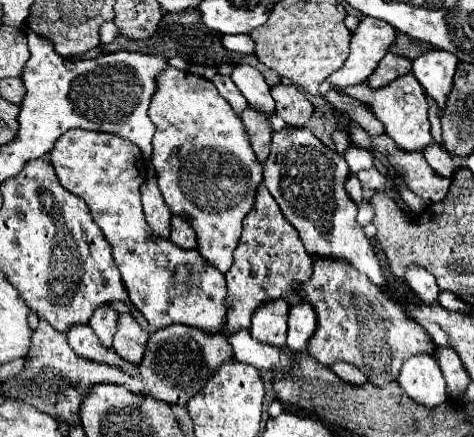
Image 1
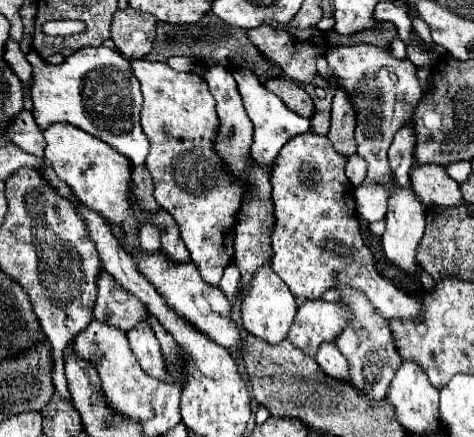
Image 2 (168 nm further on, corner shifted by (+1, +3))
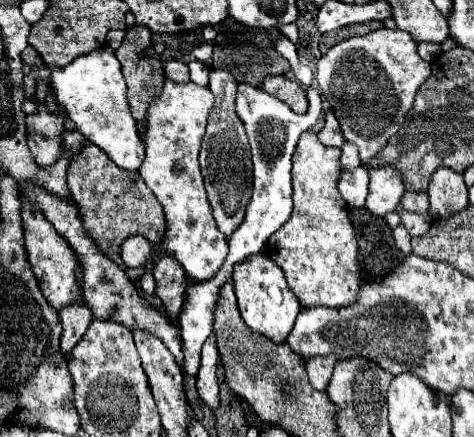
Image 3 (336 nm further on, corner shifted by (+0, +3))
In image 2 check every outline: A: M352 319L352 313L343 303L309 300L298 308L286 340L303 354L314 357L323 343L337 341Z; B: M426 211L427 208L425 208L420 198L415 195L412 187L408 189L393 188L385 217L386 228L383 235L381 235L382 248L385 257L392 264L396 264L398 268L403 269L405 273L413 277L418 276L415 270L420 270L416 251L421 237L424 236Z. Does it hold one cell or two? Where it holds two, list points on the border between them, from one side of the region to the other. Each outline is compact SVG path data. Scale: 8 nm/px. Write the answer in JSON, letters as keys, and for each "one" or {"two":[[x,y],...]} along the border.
{"A":"one","B":"one"}

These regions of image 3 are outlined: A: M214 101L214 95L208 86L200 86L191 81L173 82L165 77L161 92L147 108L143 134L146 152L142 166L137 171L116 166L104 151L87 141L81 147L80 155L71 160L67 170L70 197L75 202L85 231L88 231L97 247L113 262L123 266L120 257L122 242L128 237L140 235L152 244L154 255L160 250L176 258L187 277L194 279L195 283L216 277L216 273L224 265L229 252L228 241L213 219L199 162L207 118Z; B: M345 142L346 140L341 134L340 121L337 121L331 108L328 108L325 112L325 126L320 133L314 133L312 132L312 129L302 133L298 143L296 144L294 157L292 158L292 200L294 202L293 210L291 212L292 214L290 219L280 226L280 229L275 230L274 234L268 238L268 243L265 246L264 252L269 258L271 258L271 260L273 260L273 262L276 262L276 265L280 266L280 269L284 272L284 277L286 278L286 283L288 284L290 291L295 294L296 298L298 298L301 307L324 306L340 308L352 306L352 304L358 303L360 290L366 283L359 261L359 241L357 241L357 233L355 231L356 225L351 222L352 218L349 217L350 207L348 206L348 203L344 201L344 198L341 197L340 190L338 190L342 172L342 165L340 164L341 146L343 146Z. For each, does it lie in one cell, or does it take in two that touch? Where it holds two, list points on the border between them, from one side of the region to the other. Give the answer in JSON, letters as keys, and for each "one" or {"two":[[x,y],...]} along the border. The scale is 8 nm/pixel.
{"A":{"two":[[137,171],[144,184],[161,205],[166,222],[164,234],[154,248]]},"B":{"two":[[317,133],[317,137],[326,145],[340,148]]}}

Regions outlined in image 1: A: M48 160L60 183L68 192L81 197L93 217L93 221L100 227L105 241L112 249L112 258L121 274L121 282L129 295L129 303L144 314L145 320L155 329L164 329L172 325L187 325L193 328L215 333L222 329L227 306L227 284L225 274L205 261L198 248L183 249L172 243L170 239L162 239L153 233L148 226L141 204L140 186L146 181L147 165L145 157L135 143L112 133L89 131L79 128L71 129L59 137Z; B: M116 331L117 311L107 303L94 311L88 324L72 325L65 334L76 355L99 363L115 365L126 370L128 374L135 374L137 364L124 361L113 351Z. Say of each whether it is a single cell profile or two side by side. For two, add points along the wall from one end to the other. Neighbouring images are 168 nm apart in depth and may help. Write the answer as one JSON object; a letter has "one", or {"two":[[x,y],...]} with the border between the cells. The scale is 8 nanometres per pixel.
{"A":"one","B":{"two":[[86,324],[91,328],[99,342],[107,349],[112,350]]}}

